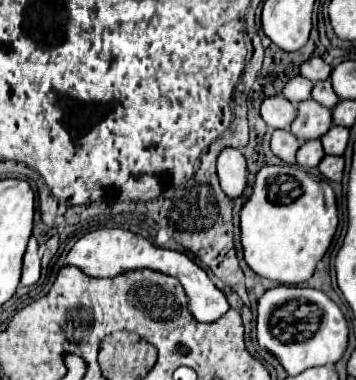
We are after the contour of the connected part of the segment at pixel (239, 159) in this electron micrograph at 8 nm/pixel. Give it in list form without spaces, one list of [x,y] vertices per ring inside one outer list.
[[[234,147],[222,149],[216,159],[216,171],[218,171],[220,187],[230,199],[242,195],[246,187],[246,161],[238,149]]]

